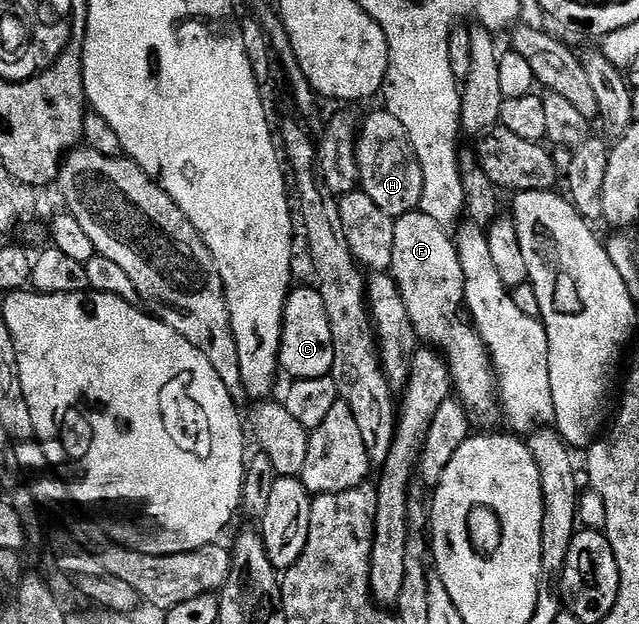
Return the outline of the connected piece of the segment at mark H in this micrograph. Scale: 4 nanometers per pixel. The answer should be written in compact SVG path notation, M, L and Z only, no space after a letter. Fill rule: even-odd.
M379 111L368 114L366 121L364 117L361 122L358 135L358 180L361 192L366 193L368 199L372 199L372 203L376 203L376 207L380 207L380 211L384 211L389 217L403 217L421 206L424 195L424 171L420 171L420 163L408 139L408 131L404 131L404 126L401 125L400 119L396 119L396 115Z

